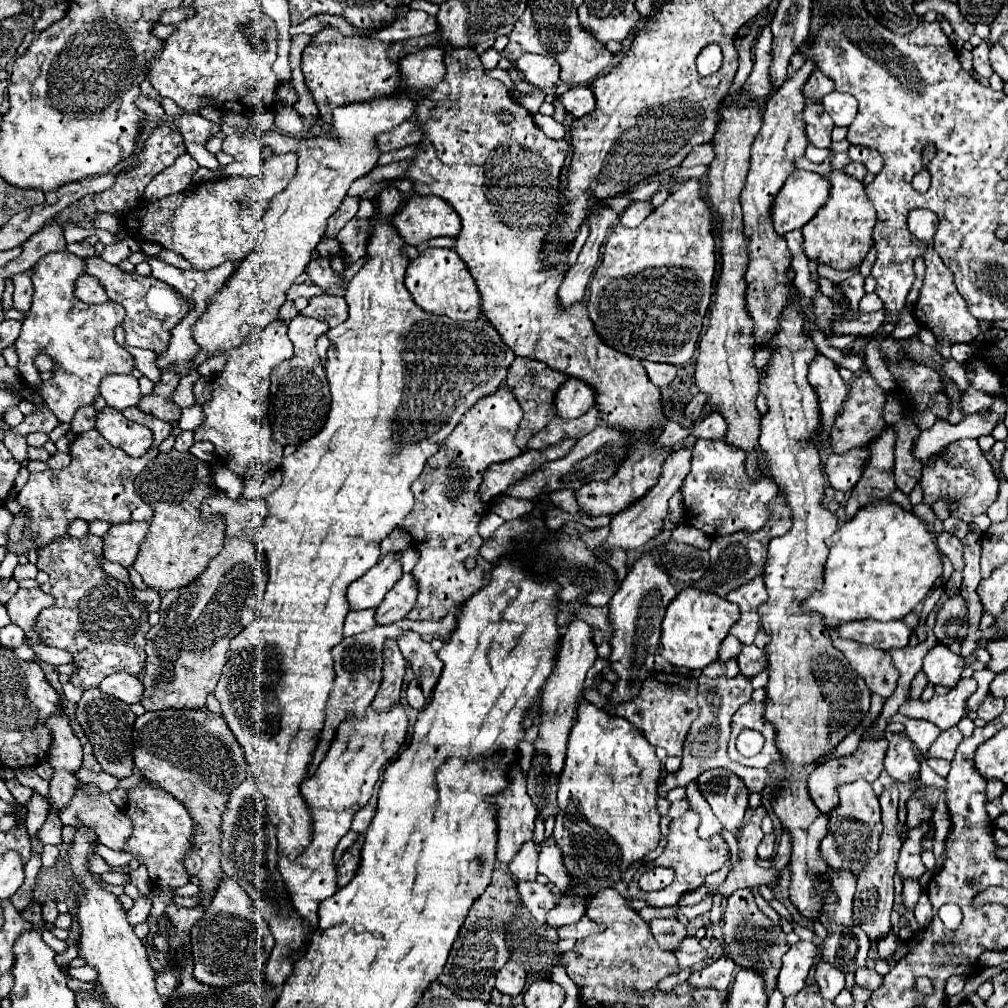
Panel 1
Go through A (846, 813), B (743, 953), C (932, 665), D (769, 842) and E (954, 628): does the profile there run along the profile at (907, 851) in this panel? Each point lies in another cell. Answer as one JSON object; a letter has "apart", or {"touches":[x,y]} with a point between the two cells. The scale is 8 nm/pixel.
{"A":"apart","B":"apart","C":"apart","D":"apart","E":"apart"}

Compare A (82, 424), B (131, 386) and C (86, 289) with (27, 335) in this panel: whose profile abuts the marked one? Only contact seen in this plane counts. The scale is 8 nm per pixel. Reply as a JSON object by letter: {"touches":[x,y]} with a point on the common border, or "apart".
{"A":{"touches":[79,409]},"B":{"touches":[110,374]},"C":{"touches":[82,300]}}

